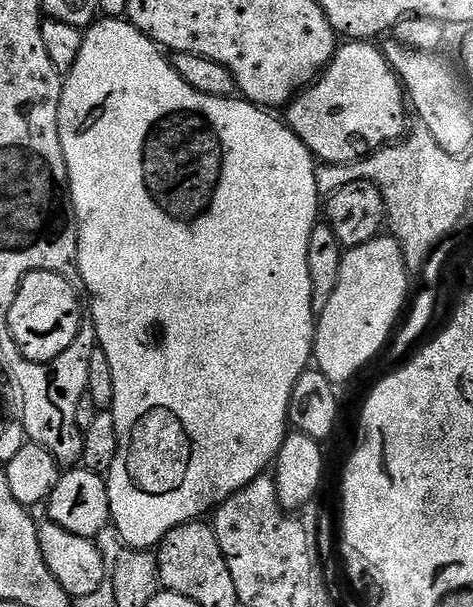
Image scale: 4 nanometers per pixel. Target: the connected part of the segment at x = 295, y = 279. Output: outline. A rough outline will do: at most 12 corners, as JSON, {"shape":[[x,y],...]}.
{"shape":[[84,29],[59,142],[153,550],[266,475],[318,165]]}

